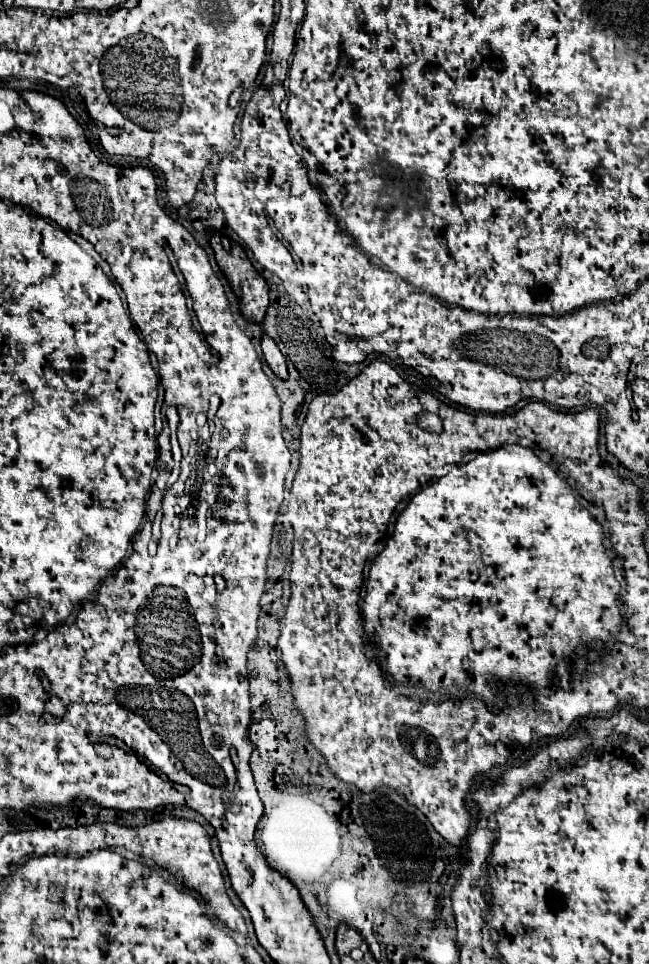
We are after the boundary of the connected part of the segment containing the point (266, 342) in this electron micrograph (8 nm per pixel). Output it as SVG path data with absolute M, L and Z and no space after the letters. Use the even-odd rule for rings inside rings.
M262 334L262 352L264 352L264 358L266 358L266 362L270 364L270 368L272 368L280 378L286 378L286 376L288 376L288 370L286 370L284 356L282 356L278 344L276 344L268 334Z

